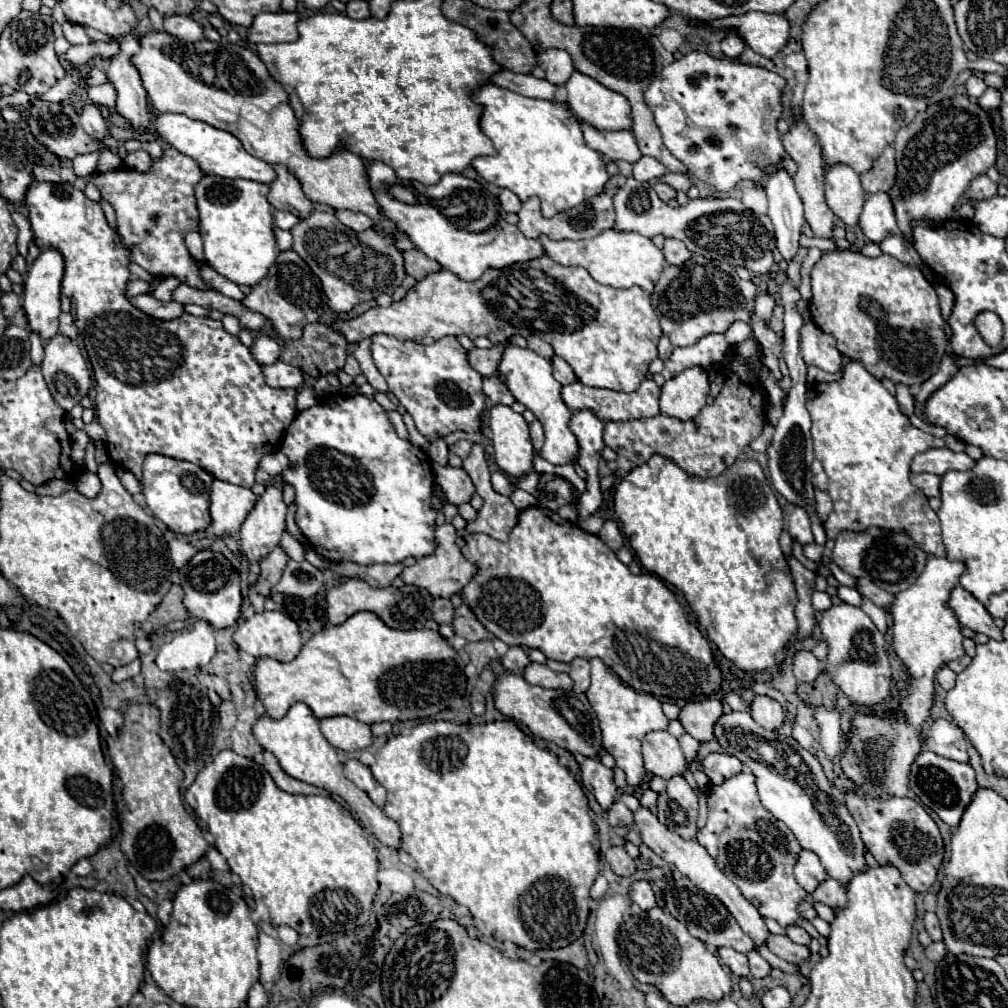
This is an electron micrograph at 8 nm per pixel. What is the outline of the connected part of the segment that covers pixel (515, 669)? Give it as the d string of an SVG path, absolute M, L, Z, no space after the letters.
M509 647L509 651L501 657L501 665L511 673L521 673L525 665L529 665L529 657L521 647Z

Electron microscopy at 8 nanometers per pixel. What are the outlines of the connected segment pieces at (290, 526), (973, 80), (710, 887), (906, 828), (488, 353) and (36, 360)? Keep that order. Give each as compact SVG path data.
M293 502L289 507L288 507L288 512L286 515L286 530L288 533L290 533L293 537L296 537L298 541L301 543L301 536L300 536L300 530L297 527L295 523L295 502Z
M969 77L967 83L965 83L965 89L967 89L967 97L977 99L977 97L983 95L983 91L987 89L987 85L985 85L983 79L979 79L979 77Z
M639 807L637 811L633 811L633 819L635 825L639 827L639 835L643 839L643 843L653 849L661 859L665 859L667 863L675 865L675 869L683 875L687 875L699 889L703 889L709 895L715 895L719 901L723 901L723 905L731 911L731 915L735 917L735 921L739 923L739 927L755 941L755 949L767 943L767 927L763 923L763 917L759 915L759 911L741 895L741 891L723 875L723 871L715 865L715 861L711 859L711 855L707 853L707 849L703 845L699 845L695 839L683 839L679 835L675 835L675 831L671 831L665 823L661 823L657 819L655 813L651 813L651 809L647 807Z
M849 791L845 795L845 805L861 831L861 839L865 847L871 851L877 863L889 861L893 867L897 867L905 883L913 891L919 891L919 893L927 891L935 883L937 871L943 859L943 841L935 821L917 801L909 797L903 797L903 799L893 797L889 801L865 799L859 793Z
M503 343L491 347L491 349L477 349L475 347L475 349L467 351L467 361L471 363L471 367L475 367L475 371L479 371L479 375L483 379L487 379L495 373L501 351L503 351Z
M31 333L31 361L33 365L39 365L43 361L43 343L37 333Z

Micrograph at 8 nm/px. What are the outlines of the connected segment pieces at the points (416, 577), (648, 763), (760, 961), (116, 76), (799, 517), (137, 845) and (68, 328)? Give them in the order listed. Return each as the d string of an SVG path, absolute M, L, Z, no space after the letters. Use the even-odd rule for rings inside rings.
M445 523L445 525L437 527L435 539L437 539L435 553L417 559L417 563L411 565L411 567L405 567L399 577L401 577L407 585L415 585L415 587L427 589L433 597L449 597L449 595L453 595L453 593L459 593L459 591L469 583L469 579L475 575L477 569L461 555L459 547L455 545L457 535L455 535L455 527L453 527L451 523Z
M651 731L643 737L643 761L649 775L663 779L685 771L685 757L679 743L667 731Z
M753 949L747 953L749 957L749 969L751 969L751 977L767 977L771 971L771 965Z
M148 16L137 22L137 27L123 35L121 53L109 61L107 77L117 91L117 113L129 121L129 125L137 133L151 133L151 119L147 109L147 93L141 85L141 77L137 69L131 65L131 55L139 51L139 43L133 39L137 33L147 33L151 30Z
M795 507L793 513L789 515L789 533L791 533L801 545L813 541L811 517L807 515L807 511L803 511L803 507Z
M131 705L131 707L125 709L123 717L125 717L125 723L123 723L121 735L107 741L111 763L117 769L119 779L125 785L123 787L125 809L123 809L123 817L121 817L121 831L123 831L121 851L125 853L129 863L145 879L149 879L149 881L167 881L173 875L177 875L179 871L183 871L189 865L193 865L195 861L199 861L207 853L209 845L203 839L203 833L201 833L199 825L185 811L185 807L181 803L179 785L183 781L183 771L175 763L175 757L171 755L171 751L159 739L159 711L151 705Z
M61 313L61 317L59 317L59 333L67 335L69 339L77 337L77 327L75 327L75 323L73 323L69 313Z

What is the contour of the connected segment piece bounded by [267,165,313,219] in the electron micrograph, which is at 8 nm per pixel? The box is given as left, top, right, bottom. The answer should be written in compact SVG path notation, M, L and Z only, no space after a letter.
M273 165L275 179L269 183L267 201L279 211L291 211L299 219L309 217L313 211L313 203L303 195L299 181L287 171L283 165Z

